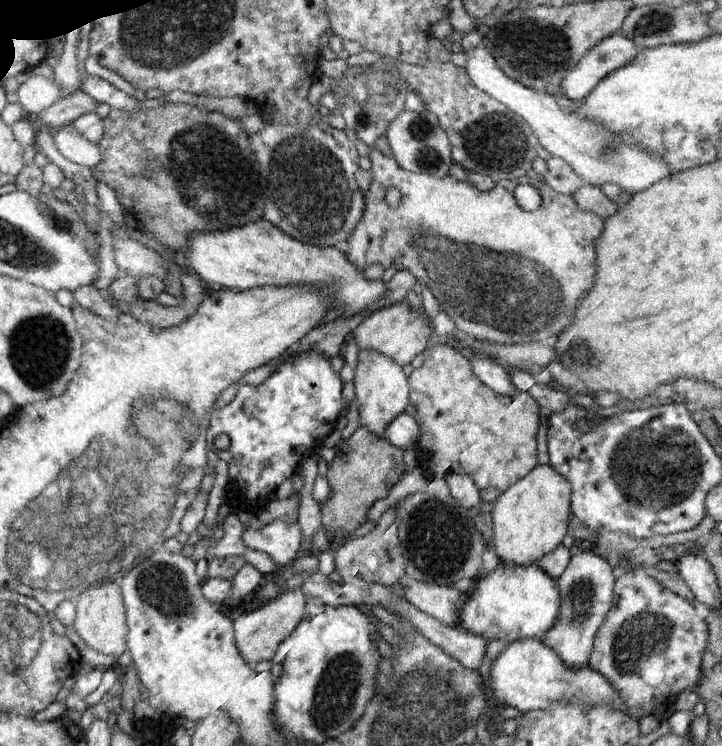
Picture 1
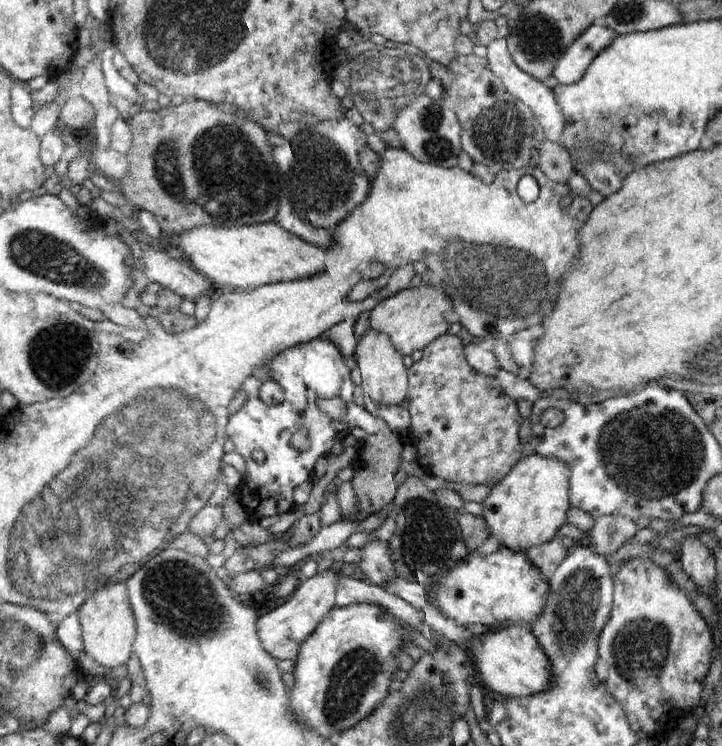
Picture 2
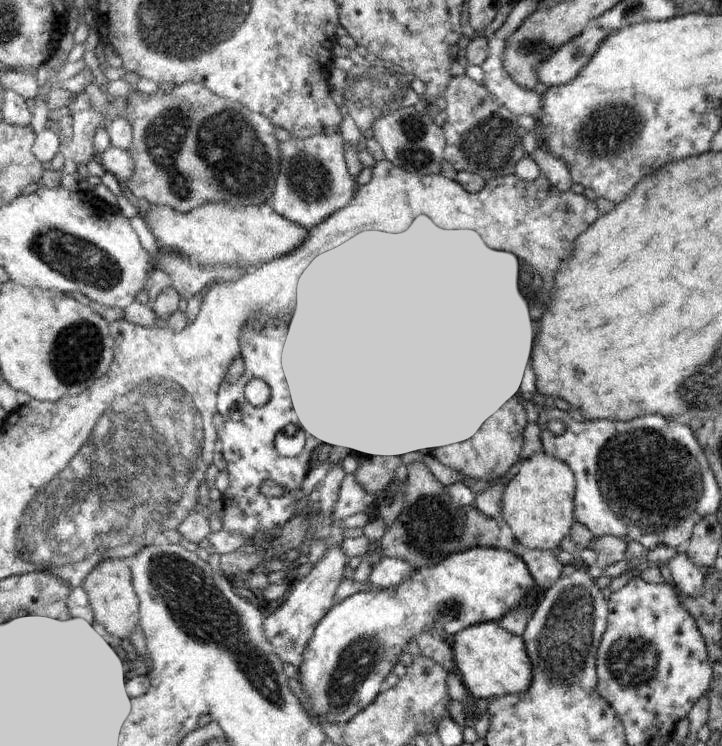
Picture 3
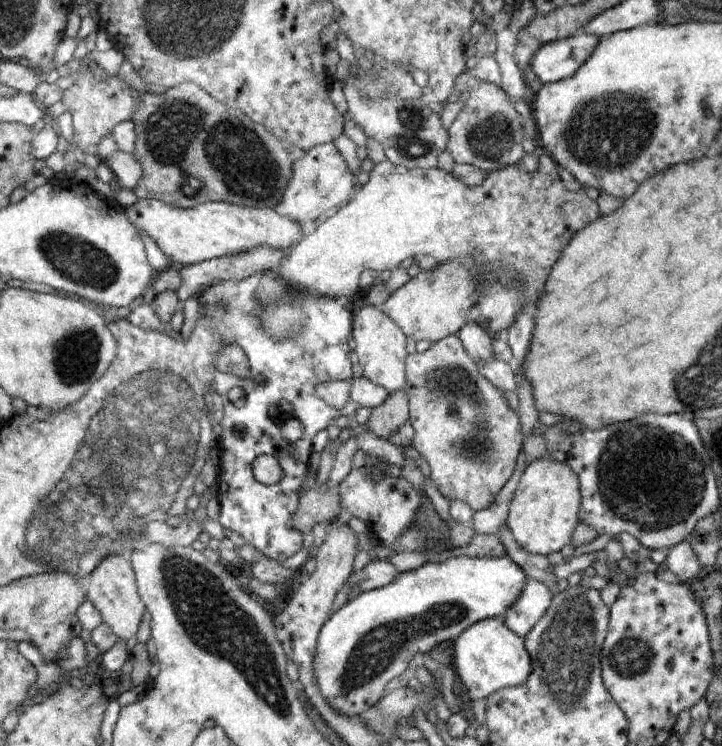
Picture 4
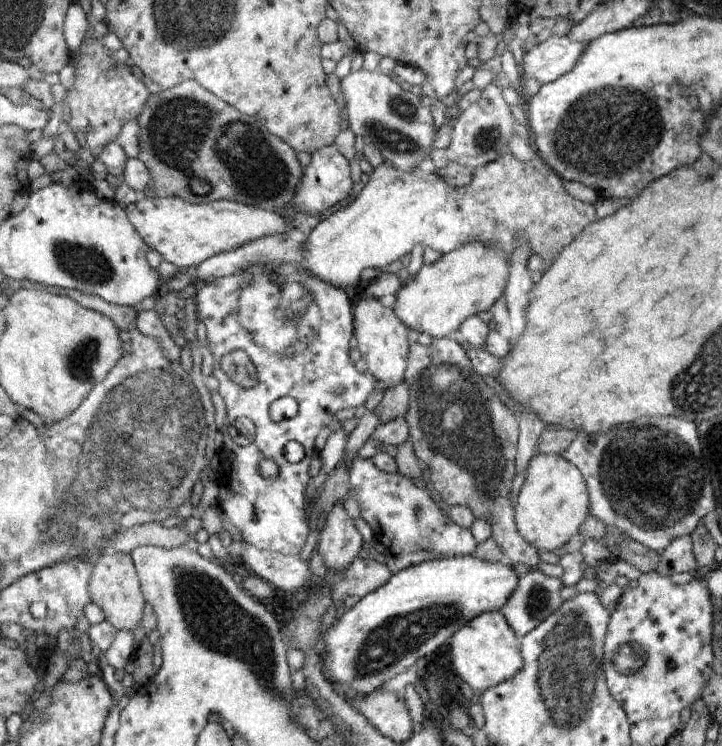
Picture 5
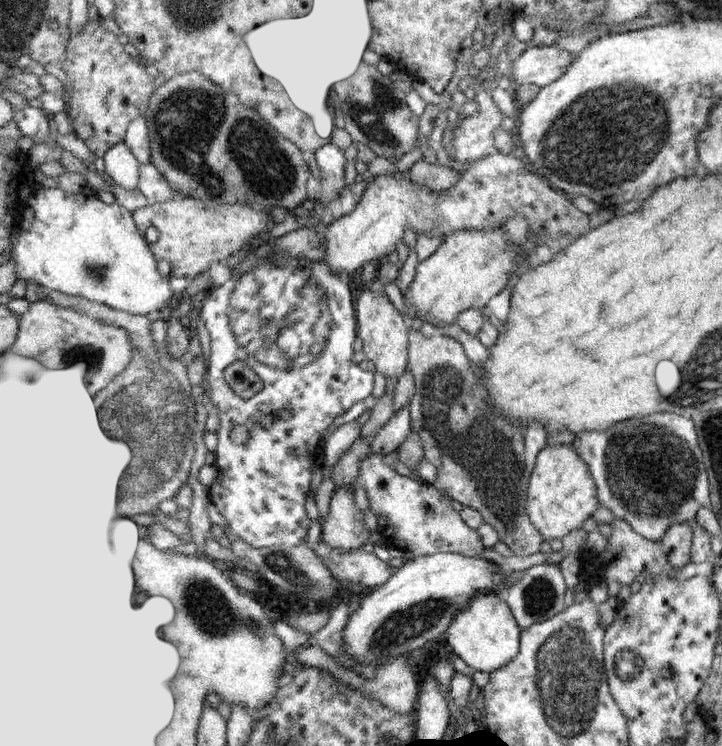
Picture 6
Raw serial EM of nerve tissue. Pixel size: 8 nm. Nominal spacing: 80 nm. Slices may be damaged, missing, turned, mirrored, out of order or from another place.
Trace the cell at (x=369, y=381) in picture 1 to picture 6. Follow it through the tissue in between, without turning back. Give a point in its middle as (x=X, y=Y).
(x=384, y=331)

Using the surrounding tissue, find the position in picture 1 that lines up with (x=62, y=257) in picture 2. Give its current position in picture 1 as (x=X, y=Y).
(x=42, y=248)

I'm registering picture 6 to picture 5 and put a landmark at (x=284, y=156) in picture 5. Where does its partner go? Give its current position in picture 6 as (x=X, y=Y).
(x=285, y=154)

